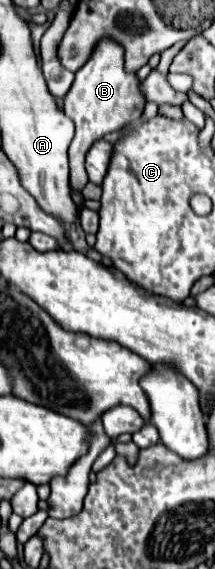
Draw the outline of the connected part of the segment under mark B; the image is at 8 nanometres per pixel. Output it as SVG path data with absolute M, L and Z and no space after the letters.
M102 37L96 43L86 65L76 73L76 79L62 101L64 101L64 113L72 117L76 123L76 135L68 149L70 185L74 189L82 189L88 183L84 171L86 151L92 147L94 141L102 139L106 133L118 131L124 125L140 119L146 105L146 97L142 93L142 81L136 77L136 73L128 73L124 69L124 49L116 45L116 41L112 41L110 37Z

